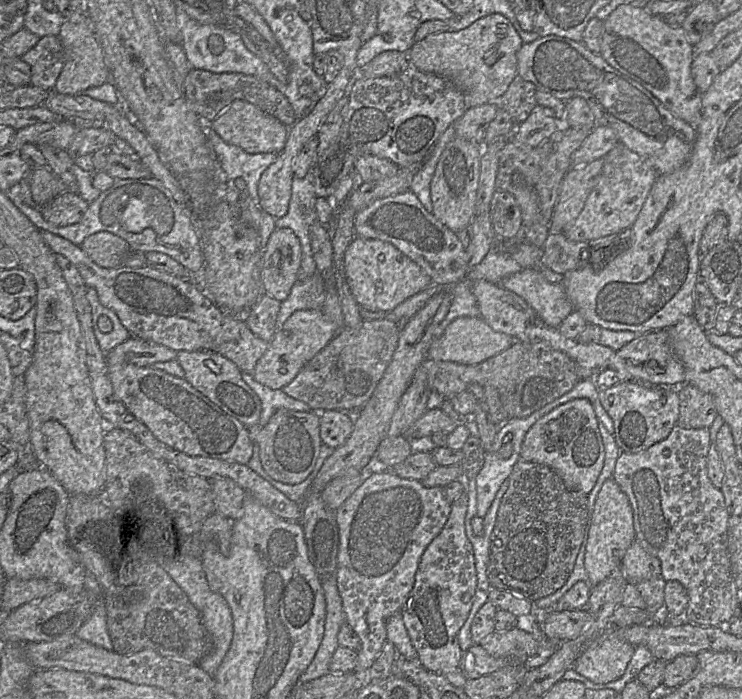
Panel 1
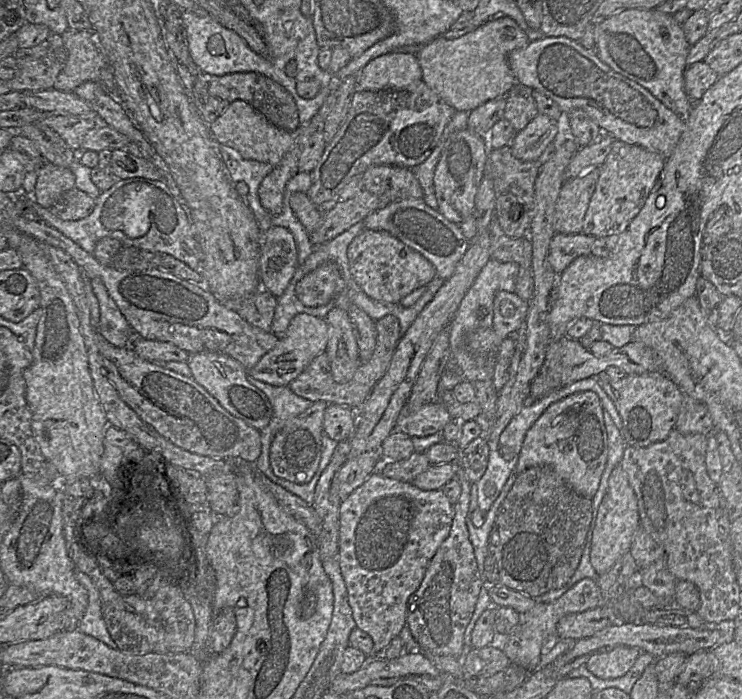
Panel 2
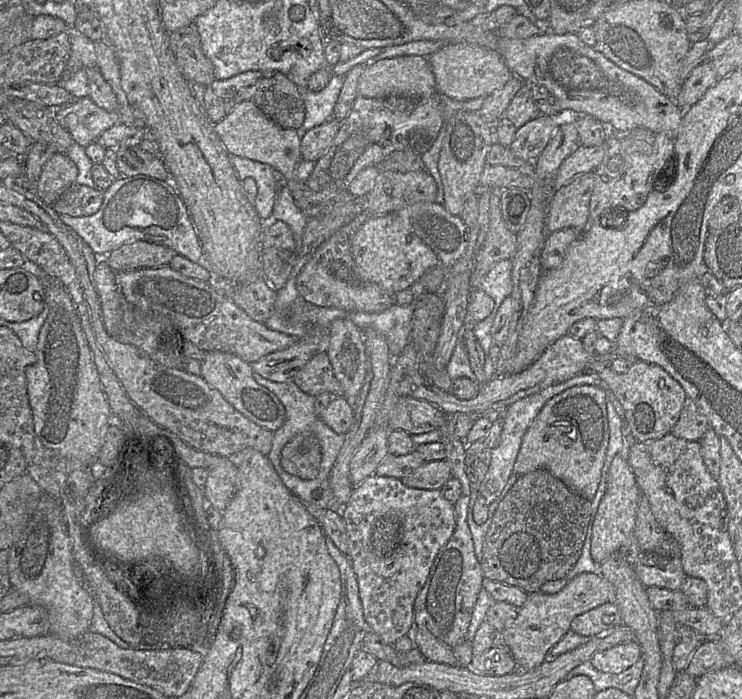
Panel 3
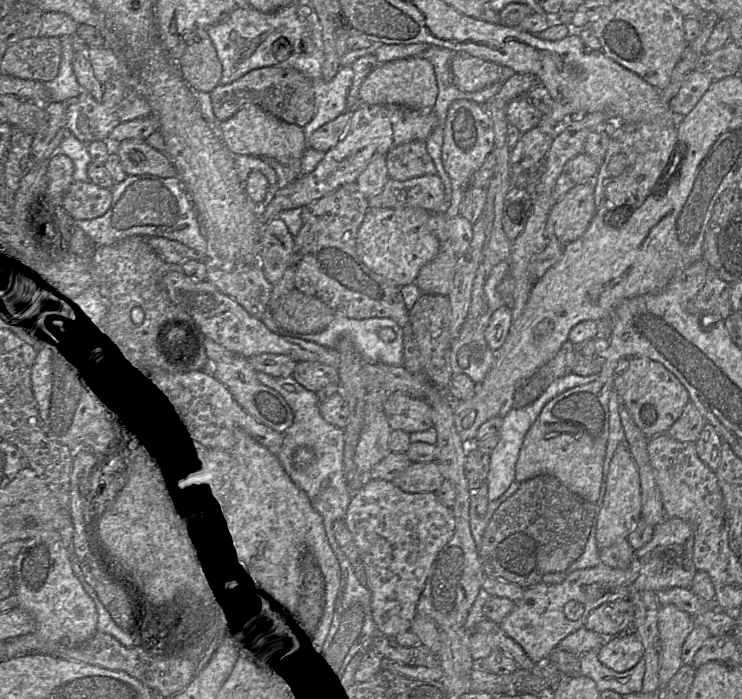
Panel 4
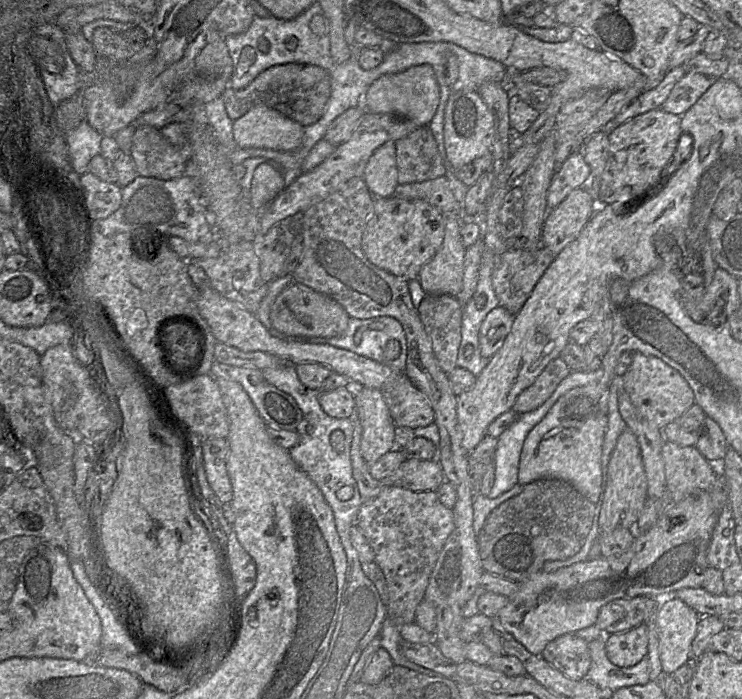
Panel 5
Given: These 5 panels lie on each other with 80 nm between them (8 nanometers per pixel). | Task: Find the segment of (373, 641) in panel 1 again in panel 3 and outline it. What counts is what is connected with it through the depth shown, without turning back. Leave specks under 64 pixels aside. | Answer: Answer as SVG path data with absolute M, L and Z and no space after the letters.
M373 474L355 485L340 513L349 538L346 555L357 577L364 619L370 632L393 645L413 629L415 599L428 578L438 552L455 530L454 505L439 489L411 488L399 478Z

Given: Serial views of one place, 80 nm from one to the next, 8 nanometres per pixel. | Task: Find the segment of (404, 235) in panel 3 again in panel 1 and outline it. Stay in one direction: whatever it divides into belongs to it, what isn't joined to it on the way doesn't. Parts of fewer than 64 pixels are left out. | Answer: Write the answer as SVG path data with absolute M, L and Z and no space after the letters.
M356 236L344 256L346 278L356 302L369 311L391 312L407 298L432 284L431 277L393 244Z

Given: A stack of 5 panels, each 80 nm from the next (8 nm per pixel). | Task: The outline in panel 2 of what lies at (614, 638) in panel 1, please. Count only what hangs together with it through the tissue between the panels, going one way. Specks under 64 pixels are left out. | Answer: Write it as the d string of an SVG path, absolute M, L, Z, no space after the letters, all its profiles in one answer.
M615 646L609 651L592 655L585 663L585 666L593 675L600 679L619 678L630 670L641 652L642 651L636 647Z

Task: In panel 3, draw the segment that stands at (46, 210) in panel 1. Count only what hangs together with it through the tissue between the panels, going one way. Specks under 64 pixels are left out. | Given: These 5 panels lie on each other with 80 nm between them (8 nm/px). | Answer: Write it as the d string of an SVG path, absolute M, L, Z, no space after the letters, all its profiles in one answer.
M74 183L52 205L60 216L86 217L95 214L103 203L103 191Z

